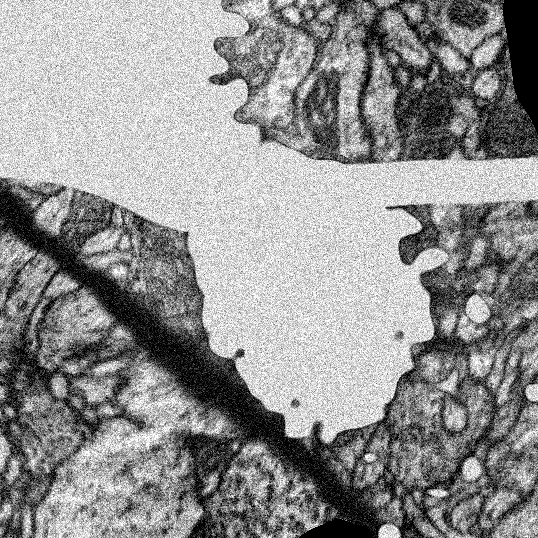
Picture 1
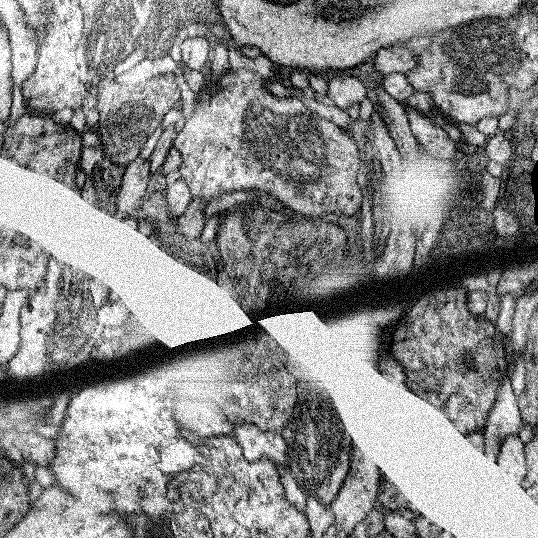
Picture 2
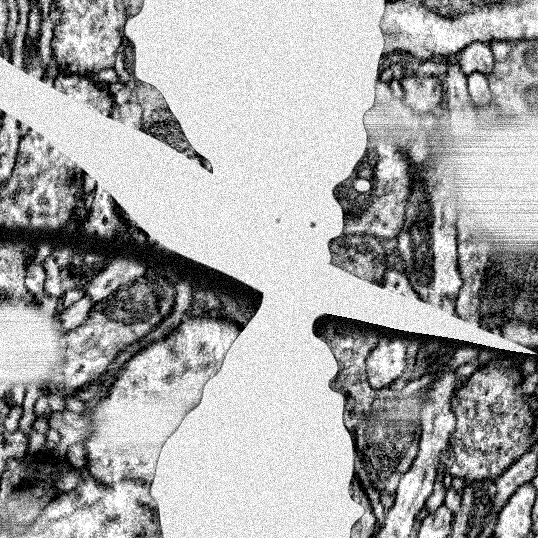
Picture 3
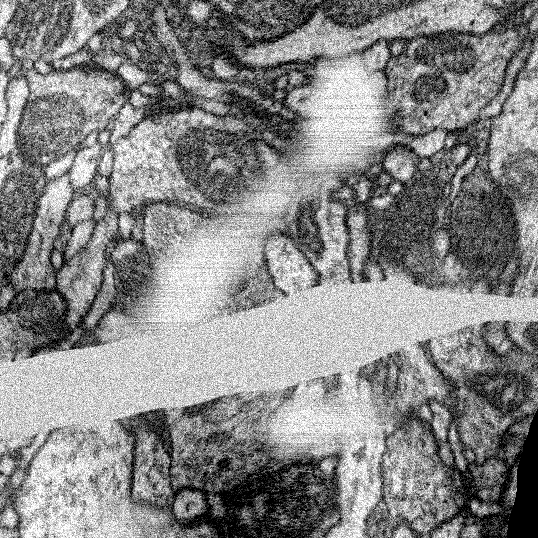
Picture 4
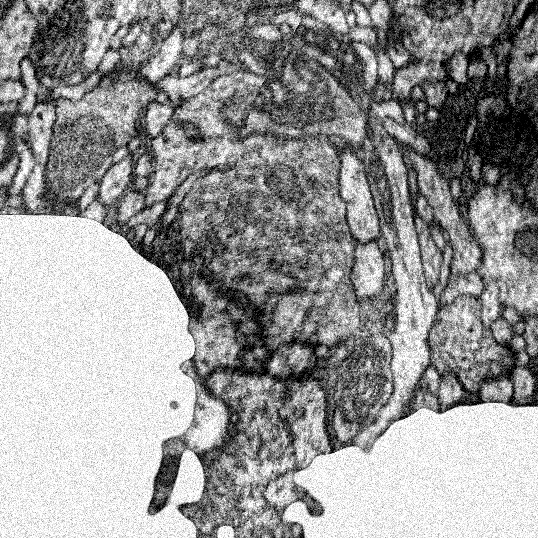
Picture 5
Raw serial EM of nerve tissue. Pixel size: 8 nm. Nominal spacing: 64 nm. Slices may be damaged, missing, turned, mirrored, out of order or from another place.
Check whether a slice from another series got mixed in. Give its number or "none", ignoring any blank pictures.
none

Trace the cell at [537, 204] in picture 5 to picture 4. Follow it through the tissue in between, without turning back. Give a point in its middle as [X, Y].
[493, 333]

